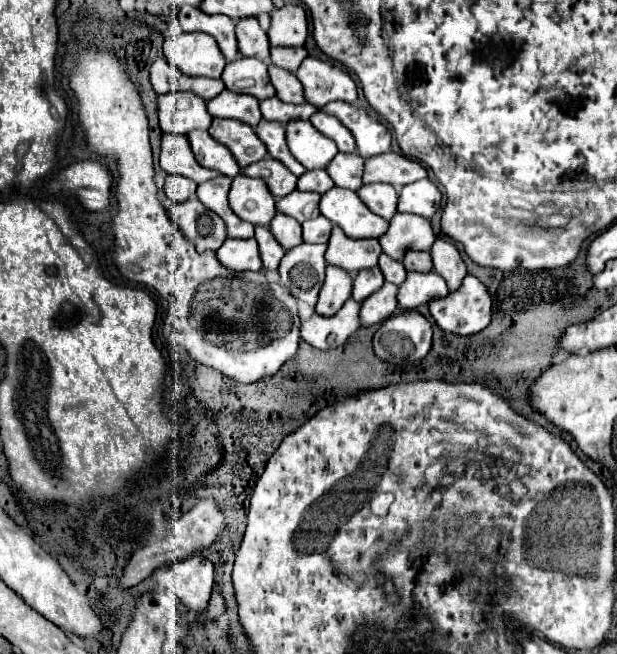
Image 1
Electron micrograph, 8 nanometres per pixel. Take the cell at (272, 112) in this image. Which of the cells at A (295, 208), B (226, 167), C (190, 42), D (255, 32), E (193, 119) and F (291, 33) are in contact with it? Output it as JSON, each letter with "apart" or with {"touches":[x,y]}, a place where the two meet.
{"A":"apart","B":"apart","C":"apart","D":"apart","E":"apart","F":"apart"}

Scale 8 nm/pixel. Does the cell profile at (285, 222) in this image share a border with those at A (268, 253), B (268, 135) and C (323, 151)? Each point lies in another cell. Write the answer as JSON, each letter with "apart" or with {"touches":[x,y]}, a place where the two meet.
{"A":{"touches":[275,239]},"B":"apart","C":"apart"}

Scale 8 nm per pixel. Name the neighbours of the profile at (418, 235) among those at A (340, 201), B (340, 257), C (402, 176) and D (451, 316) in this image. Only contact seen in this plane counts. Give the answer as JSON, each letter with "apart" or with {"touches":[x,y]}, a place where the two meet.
{"A":{"touches":[385,231]},"B":{"touches":[380,245]},"C":"apart","D":"apart"}

